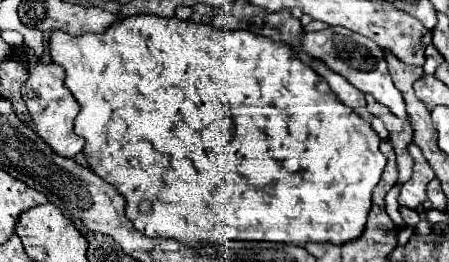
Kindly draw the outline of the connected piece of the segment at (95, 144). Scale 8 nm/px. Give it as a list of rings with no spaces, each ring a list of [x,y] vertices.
[[[128,16],[114,22],[102,34],[84,32],[72,36],[62,30],[50,34],[50,58],[54,64],[64,68],[64,84],[80,104],[74,130],[86,140],[84,152],[90,156],[90,166],[106,182],[116,186],[126,198],[126,216],[146,236],[176,238],[186,246],[198,246],[200,242],[230,242],[230,240],[266,240],[304,246],[306,242],[334,242],[344,244],[362,234],[368,210],[372,206],[372,190],[380,182],[386,166],[386,158],[378,150],[378,136],[372,126],[362,120],[354,110],[338,102],[338,96],[330,90],[328,82],[318,76],[310,64],[294,52],[292,46],[274,42],[266,36],[250,30],[220,32],[208,24],[198,24],[180,18],[160,16]]]

